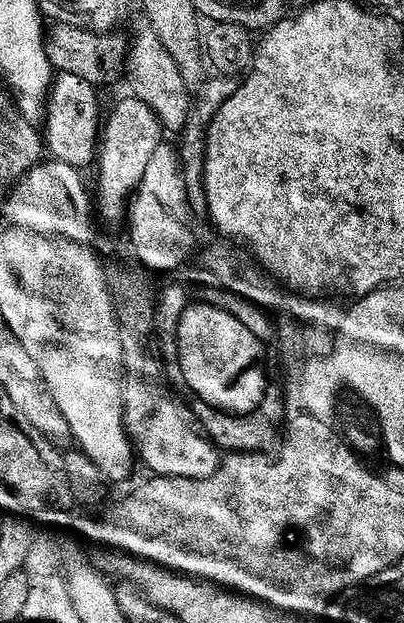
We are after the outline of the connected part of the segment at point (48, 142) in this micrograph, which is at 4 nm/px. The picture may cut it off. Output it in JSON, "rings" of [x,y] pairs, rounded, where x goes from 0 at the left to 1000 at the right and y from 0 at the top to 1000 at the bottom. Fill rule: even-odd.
{"rings":[[[149,116],[126,130],[111,169],[111,197],[101,217],[114,242],[134,255],[198,273],[213,263],[238,262],[240,239],[250,220],[250,183],[245,189],[245,154],[238,136],[183,119]]]}

